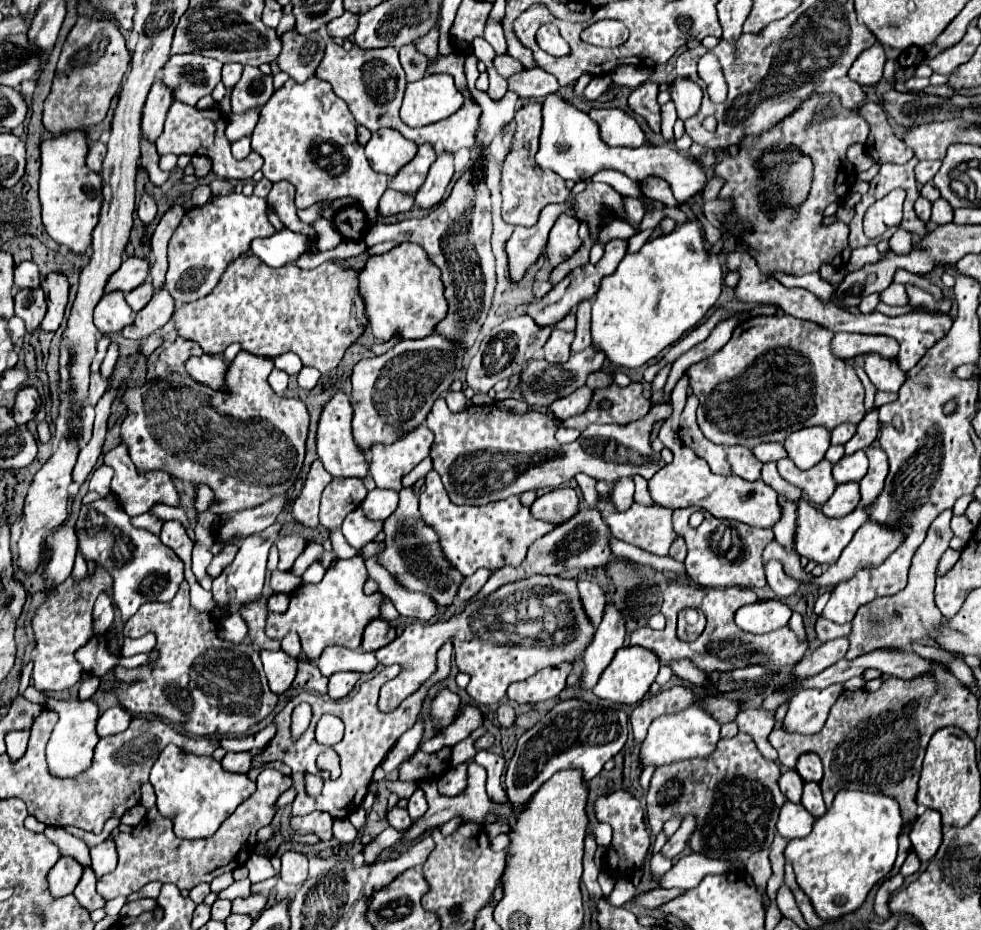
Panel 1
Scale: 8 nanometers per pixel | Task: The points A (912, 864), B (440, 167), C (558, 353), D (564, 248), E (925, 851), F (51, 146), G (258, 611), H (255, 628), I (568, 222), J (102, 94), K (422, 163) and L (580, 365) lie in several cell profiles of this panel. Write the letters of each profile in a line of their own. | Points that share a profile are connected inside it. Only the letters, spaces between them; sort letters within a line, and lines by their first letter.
A
B
C
D I
E
F
G H
J
K
L

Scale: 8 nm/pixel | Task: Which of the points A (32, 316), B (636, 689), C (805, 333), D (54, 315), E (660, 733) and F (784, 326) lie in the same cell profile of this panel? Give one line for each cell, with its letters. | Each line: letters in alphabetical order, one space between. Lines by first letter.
A
B
C F
D
E

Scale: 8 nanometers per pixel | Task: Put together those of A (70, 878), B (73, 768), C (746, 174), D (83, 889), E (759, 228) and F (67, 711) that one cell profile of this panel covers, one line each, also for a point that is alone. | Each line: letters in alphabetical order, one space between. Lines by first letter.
A
B F
C E
D

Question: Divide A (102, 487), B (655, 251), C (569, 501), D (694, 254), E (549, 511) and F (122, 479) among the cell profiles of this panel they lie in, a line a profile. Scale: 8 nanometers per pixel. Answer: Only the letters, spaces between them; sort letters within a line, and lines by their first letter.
A
B D
C E
F

